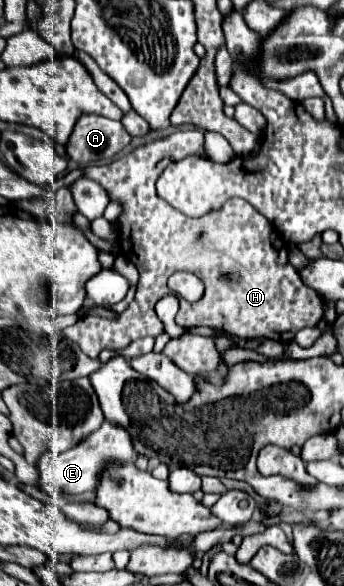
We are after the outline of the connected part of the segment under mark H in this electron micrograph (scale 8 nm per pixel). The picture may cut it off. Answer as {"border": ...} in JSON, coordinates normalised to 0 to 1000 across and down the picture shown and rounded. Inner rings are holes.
{"border":[[[532,222],[503,225],[485,235],[433,242],[422,249],[392,253],[381,263],[311,280],[311,283],[241,283],[235,304],[259,304],[288,311],[323,345],[352,348],[352,365],[340,372],[346,382],[346,416],[352,433],[381,444],[404,461],[404,488],[392,498],[392,519],[375,519],[369,529],[340,546],[299,546],[270,539],[241,539],[212,556],[189,560],[183,570],[206,584],[230,587],[230,594],[259,608],[282,611],[294,597],[346,597],[381,587],[398,577],[416,573],[456,573],[474,567],[468,546],[451,536],[451,515],[491,502],[485,474],[515,461],[544,461],[578,471],[596,481],[596,502],[573,515],[520,512],[526,526],[509,543],[520,556],[619,556],[654,563],[654,570],[695,573],[695,577],[741,577],[765,573],[782,580],[811,580],[823,587],[852,584],[858,570],[881,560],[916,560],[939,543],[939,522],[945,515],[927,509],[916,495],[892,495],[892,488],[875,481],[863,461],[840,447],[840,427],[834,413],[799,418],[782,406],[782,379],[706,338],[666,338],[642,358],[613,362],[584,372],[549,372],[491,352],[480,341],[456,338],[451,311],[462,297],[480,290],[480,283],[515,270],[538,270],[549,263],[567,263],[578,256],[596,256],[596,232],[584,222]]]}

